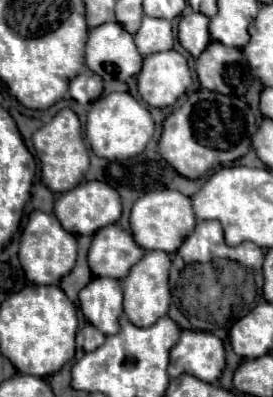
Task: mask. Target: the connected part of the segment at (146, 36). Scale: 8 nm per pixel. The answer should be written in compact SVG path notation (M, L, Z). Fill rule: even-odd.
M143 17L139 31L135 33L135 43L141 55L151 55L157 51L173 49L173 27L167 19Z

